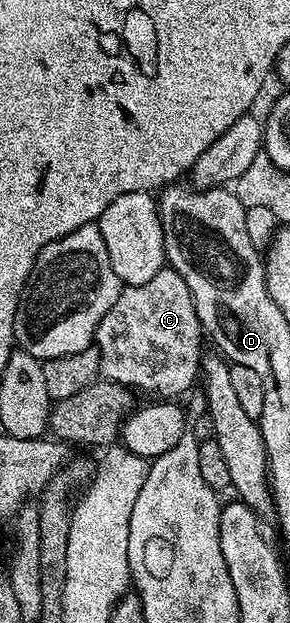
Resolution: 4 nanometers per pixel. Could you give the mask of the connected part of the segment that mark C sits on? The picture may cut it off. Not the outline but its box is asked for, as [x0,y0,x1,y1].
[95,266,204,398]

